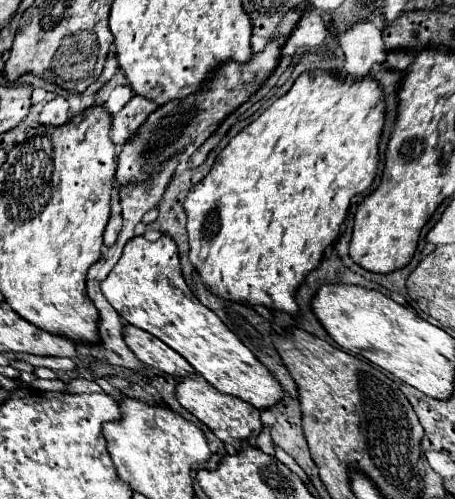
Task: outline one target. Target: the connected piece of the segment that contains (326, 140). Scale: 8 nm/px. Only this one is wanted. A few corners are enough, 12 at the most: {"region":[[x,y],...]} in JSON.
{"region":[[301,74],[185,200],[189,260],[293,316],[375,180],[373,78]]}

